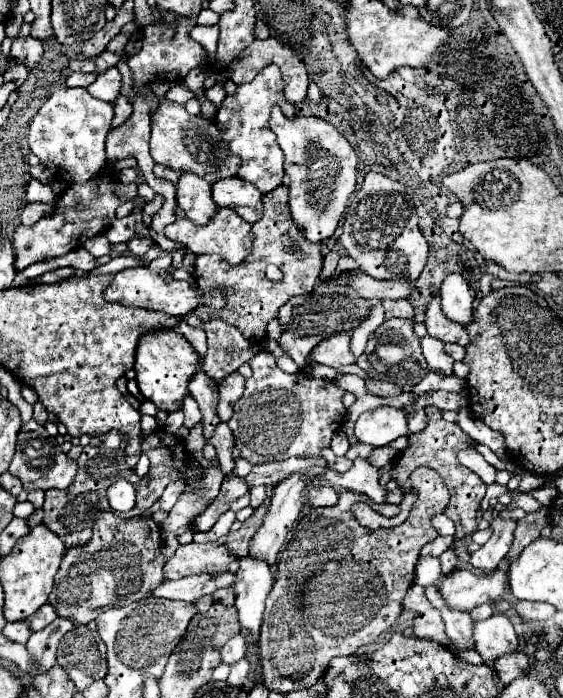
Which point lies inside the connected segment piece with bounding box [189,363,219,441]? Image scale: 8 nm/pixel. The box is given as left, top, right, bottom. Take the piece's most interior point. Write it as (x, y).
(202, 389)

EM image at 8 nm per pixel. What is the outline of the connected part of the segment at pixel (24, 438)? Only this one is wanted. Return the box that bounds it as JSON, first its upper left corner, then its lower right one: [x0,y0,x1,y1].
[9,419,77,491]

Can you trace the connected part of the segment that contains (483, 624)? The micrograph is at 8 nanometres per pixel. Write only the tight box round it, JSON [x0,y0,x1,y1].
[473,613,519,663]

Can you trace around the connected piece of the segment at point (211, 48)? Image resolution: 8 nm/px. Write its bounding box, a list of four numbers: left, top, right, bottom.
[189,25,219,59]

